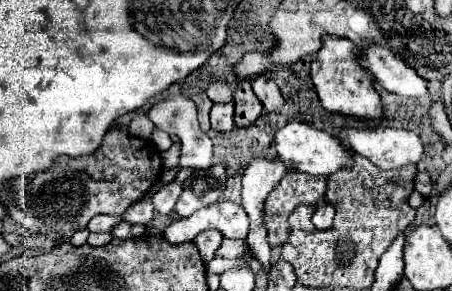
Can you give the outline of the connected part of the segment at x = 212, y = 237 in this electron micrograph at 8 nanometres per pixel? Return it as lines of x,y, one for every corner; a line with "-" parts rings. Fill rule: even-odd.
203,231
193,243
197,245
197,249
201,253
201,259
211,261
215,257
215,251
219,249
221,241
223,241
223,235
219,231

